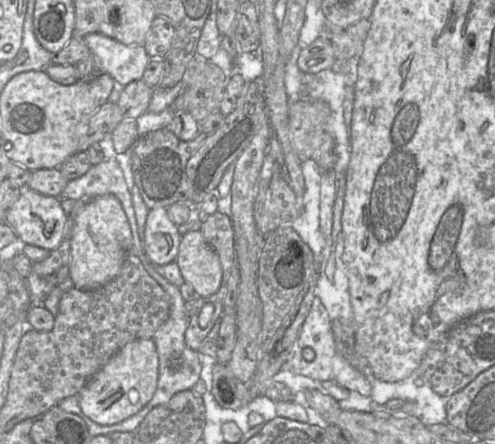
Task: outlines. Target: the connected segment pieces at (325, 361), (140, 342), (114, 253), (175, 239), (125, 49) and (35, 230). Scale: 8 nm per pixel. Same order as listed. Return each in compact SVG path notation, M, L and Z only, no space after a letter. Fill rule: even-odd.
M314 298L310 311L290 353L291 355L288 356L289 370L292 372L321 382L332 380L349 391L357 391L363 396L370 396L372 389L368 379L361 371L353 367L337 353L331 318L319 298ZM306 347L313 349L315 352L315 357L311 361L306 361L302 356L302 351Z
M138 339L127 343L92 376L78 394L83 413L101 425L116 424L136 414L156 391L158 367L158 353L152 339Z
M113 195L90 199L75 218L71 235L69 277L77 289L92 290L113 280L130 252L134 252L132 234L120 201Z
M167 208L150 210L144 229L144 251L153 265L165 265L176 260L182 235L168 216Z
M88 33L83 39L95 58L95 68L109 74L122 85L142 79L150 61L163 61L163 56L150 57L142 44L126 45L100 33Z
M24 188L18 200L7 211L4 222L11 226L19 241L52 251L65 238L67 220L60 198Z

